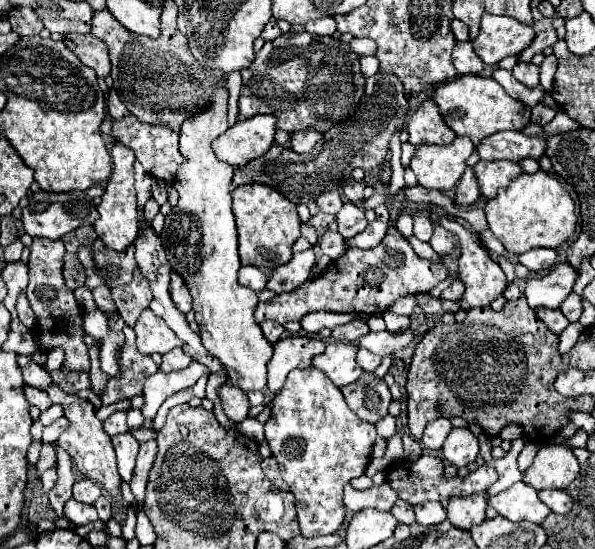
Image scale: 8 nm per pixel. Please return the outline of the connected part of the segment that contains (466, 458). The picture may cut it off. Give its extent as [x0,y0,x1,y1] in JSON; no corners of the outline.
[441,429,479,467]

